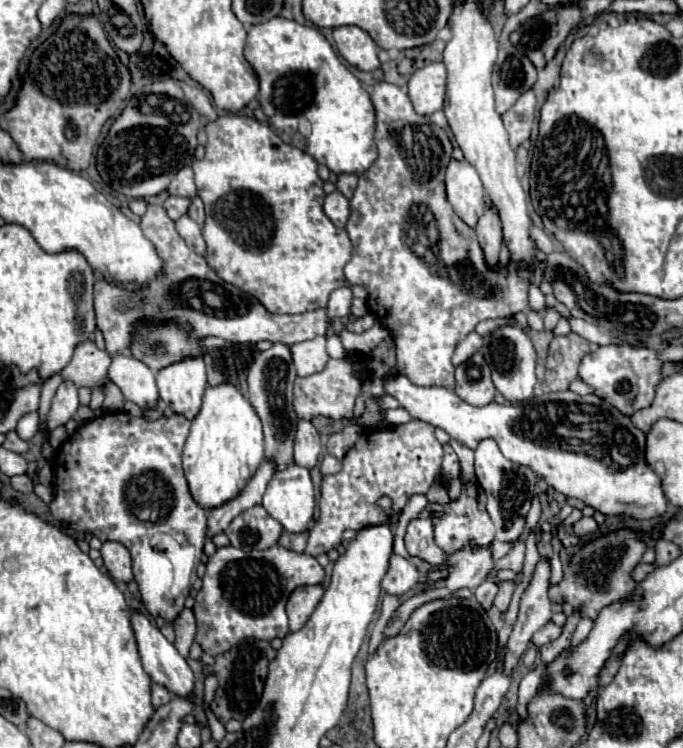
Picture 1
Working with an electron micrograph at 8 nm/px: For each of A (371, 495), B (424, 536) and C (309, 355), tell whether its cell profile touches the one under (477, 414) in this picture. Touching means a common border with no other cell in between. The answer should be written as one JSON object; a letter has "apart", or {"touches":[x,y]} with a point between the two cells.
{"A":{"touches":[425,421]},"B":"apart","C":"apart"}

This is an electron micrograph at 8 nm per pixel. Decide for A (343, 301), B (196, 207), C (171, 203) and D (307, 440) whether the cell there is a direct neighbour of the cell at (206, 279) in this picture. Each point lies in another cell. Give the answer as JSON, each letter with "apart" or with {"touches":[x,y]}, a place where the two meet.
{"A":{"touches":[327,315]},"B":"apart","C":{"touches":[166,212]},"D":"apart"}

